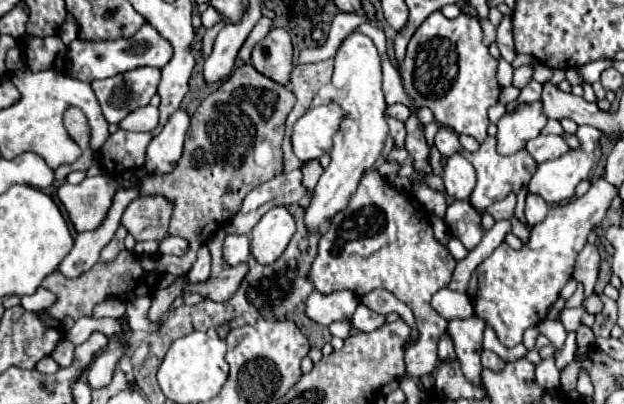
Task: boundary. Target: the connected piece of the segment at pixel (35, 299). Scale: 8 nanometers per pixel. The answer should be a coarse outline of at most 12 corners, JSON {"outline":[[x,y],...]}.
{"outline":[[38,288],[20,298],[24,310],[44,310],[56,302],[56,294]]}

